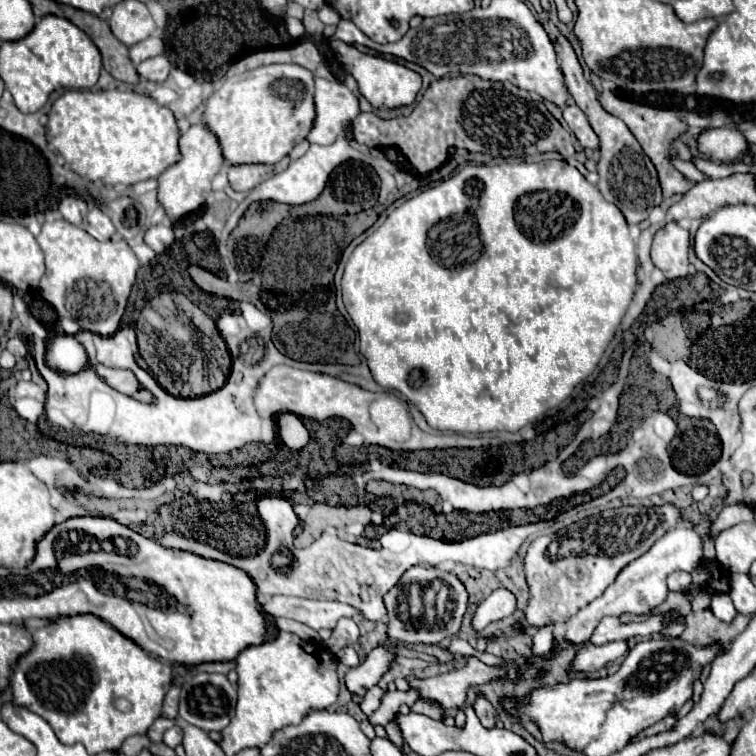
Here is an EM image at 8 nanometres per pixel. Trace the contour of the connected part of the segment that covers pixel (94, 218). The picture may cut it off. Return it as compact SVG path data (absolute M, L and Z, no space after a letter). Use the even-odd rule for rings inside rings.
M91 209L83 223L81 223L81 229L85 229L89 235L93 235L97 241L107 241L113 233L115 233L115 227L111 223L111 219L101 211L101 209Z

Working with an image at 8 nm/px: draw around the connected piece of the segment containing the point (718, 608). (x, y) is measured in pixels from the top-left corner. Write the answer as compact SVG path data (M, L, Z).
M713 595L711 597L711 611L715 613L717 619L723 619L727 623L733 621L733 617L735 617L735 609L733 609L729 595Z

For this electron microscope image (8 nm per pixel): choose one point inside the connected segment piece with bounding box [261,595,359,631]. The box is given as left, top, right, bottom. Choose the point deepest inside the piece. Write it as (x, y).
(318, 615)

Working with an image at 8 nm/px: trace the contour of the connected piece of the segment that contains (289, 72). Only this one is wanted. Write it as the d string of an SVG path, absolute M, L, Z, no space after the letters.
M295 63L257 67L249 73L233 75L209 99L201 123L207 123L219 137L227 163L267 163L283 159L301 139L305 139L315 121L313 73Z

